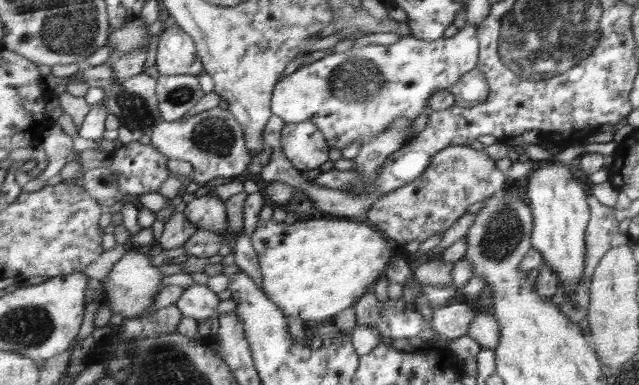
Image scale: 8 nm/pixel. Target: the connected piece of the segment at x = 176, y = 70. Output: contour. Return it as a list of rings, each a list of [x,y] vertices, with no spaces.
[[[175,25],[165,29],[157,45],[156,66],[159,76],[200,76],[204,73],[194,40],[181,27]]]

